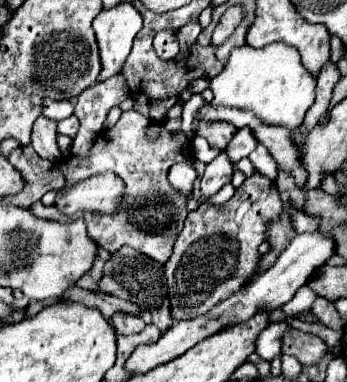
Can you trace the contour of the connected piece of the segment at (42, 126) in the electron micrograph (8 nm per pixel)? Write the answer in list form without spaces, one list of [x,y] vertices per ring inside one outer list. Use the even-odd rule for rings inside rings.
[[[40,115],[34,121],[34,127],[32,127],[32,143],[30,143],[34,147],[34,151],[42,159],[48,159],[52,163],[58,163],[62,159],[62,153],[60,153],[60,149],[56,145],[56,135],[58,135],[56,125],[58,125],[56,121],[50,121],[50,119],[46,119],[46,117]]]

